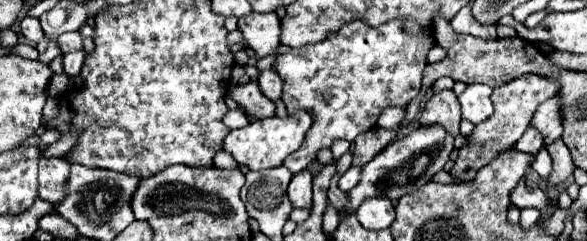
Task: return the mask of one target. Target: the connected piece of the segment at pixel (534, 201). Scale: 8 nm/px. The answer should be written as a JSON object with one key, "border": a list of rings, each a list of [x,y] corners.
{"border":[[[519,181],[519,185],[511,191],[511,203],[519,209],[535,207],[539,211],[545,211],[547,193],[543,189],[537,189],[537,187],[527,187],[527,185],[523,185],[523,181]]]}

